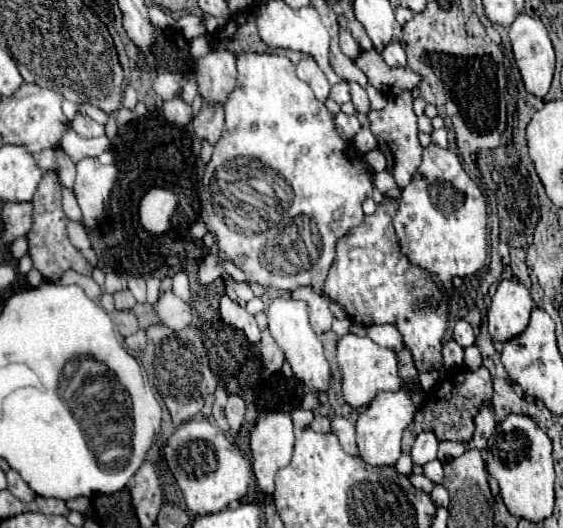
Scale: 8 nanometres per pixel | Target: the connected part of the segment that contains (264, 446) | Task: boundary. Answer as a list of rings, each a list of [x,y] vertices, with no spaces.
[[[265,413],[257,419],[249,439],[257,483],[263,493],[273,493],[275,473],[291,461],[293,453],[293,423],[289,413]]]

